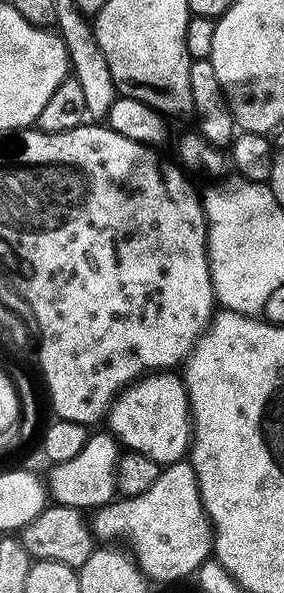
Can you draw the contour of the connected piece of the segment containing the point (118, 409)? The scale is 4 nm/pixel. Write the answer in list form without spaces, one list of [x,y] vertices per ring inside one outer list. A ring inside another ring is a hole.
[[[154,372],[125,387],[107,407],[108,433],[126,451],[147,456],[152,462],[182,461],[191,445],[191,415],[184,381],[173,372]]]

